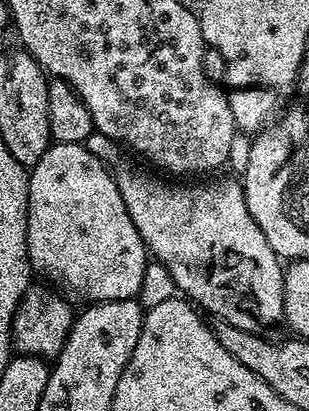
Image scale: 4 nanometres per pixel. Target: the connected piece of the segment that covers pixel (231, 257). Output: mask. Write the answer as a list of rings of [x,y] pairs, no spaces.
[[[92,131],[85,146],[108,169],[113,170],[115,185],[125,202],[125,210],[129,210],[129,218],[133,218],[133,226],[137,226],[139,237],[143,239],[148,253],[154,259],[156,256],[167,267],[172,282],[184,292],[180,293],[188,301],[194,302],[204,313],[212,312],[216,321],[231,324],[237,330],[246,332],[263,334],[266,328],[283,320],[285,268],[273,246],[265,242],[265,234],[261,234],[257,222],[253,222],[249,206],[245,206],[242,183],[238,179],[215,180],[212,184],[166,184],[155,176],[134,172],[127,164],[119,164],[120,145],[105,134]]]

